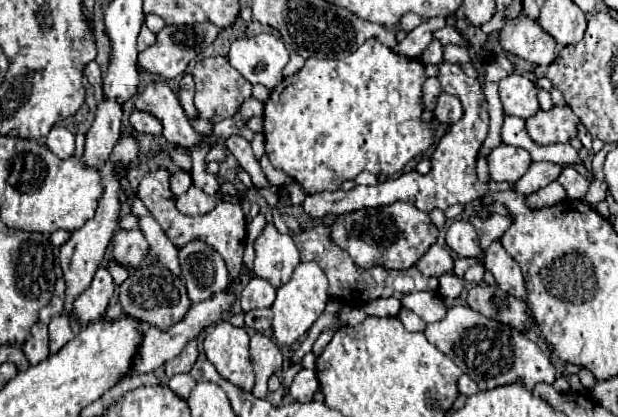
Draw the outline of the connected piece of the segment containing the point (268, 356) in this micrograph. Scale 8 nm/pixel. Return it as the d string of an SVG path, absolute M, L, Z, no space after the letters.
M254 333L250 337L250 357L256 373L256 385L252 389L252 395L258 399L264 399L268 393L268 387L266 387L268 377L282 367L282 353L270 337L262 333Z

